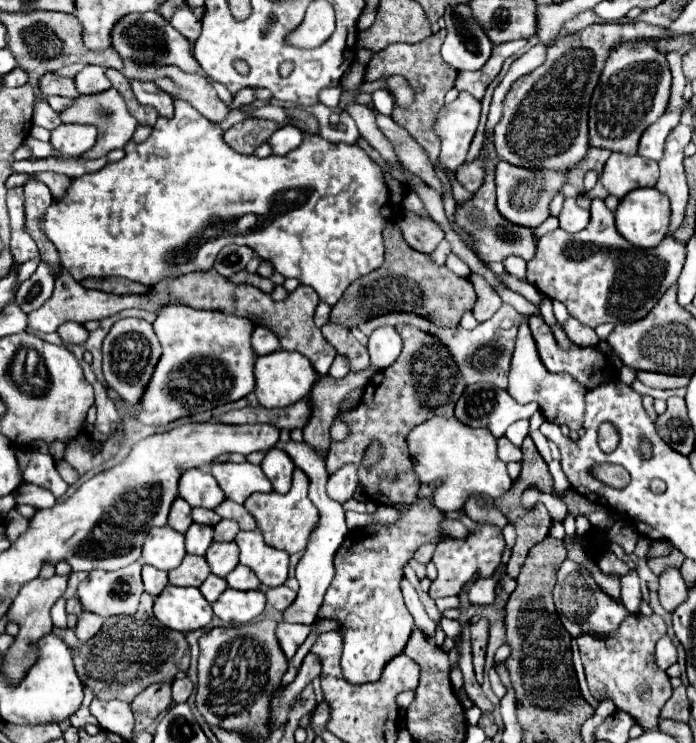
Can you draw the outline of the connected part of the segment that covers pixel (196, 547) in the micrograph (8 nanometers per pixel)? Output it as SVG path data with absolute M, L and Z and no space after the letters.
M192 524L186 532L186 552L188 554L206 554L212 540L214 540L212 526Z

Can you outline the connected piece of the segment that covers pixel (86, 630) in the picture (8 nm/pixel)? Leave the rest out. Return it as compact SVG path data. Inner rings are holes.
M82 612L78 616L78 626L76 626L76 636L80 642L90 640L92 636L96 636L96 632L102 628L102 618L92 614L92 612Z

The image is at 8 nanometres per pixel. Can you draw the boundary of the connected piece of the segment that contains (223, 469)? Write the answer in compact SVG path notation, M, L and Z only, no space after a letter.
M212 462L210 474L216 478L218 486L226 494L226 498L234 502L244 502L254 492L270 492L272 484L264 476L262 468L250 462L234 464L234 462Z

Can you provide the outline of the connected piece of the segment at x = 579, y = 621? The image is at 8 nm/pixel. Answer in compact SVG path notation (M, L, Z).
M564 560L558 568L558 580L554 586L554 604L558 610L558 616L564 624L564 628L570 632L572 638L578 638L580 634L592 632L592 634L612 634L620 628L624 618L628 616L628 610L624 604L608 596L600 586L596 586L594 576L590 570L586 570L582 564L576 564L572 560Z

